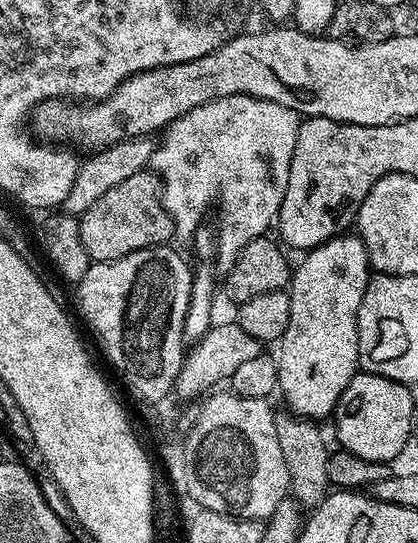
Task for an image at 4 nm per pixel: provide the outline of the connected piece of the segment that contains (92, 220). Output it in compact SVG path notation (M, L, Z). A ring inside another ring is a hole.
M146 168L104 192L85 214L80 215L81 239L93 262L119 260L136 250L164 246L174 237L173 220L161 199L161 180Z

